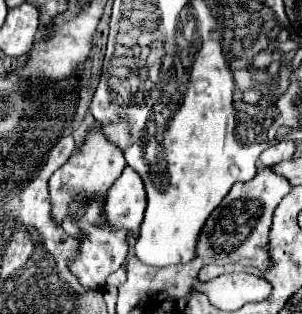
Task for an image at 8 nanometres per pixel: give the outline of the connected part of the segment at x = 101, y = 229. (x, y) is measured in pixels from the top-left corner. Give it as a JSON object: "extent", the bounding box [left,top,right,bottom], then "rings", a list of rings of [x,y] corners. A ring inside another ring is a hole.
{"extent":[69,193,127,291],"rings":[[[107,193],[99,195],[99,199],[91,199],[91,203],[87,203],[87,211],[83,211],[83,219],[75,219],[75,225],[83,231],[83,237],[79,237],[79,253],[71,259],[69,267],[71,273],[77,275],[79,283],[83,287],[87,287],[87,291],[103,291],[103,287],[107,285],[107,277],[117,271],[125,259],[127,259],[127,231],[115,231],[107,221],[103,221],[103,199],[107,199]]]}

